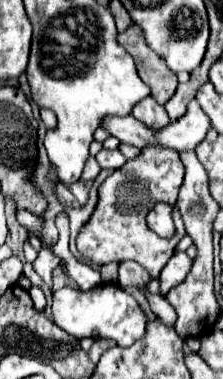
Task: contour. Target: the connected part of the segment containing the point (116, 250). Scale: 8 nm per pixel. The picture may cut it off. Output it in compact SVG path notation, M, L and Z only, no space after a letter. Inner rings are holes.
M161 145L146 147L141 150L137 158L128 160L122 168L114 170L114 176L102 182L98 190L98 206L90 218L90 222L82 228L78 236L78 252L94 262L94 264L108 264L108 262L124 262L136 260L142 264L152 278L160 276L160 270L172 258L176 244L184 238L184 224L178 210L172 210L172 220L176 232L172 238L156 236L148 224L146 214L152 210L156 202L164 202L174 206L178 200L178 190L184 180L184 164L175 150L161 151Z

